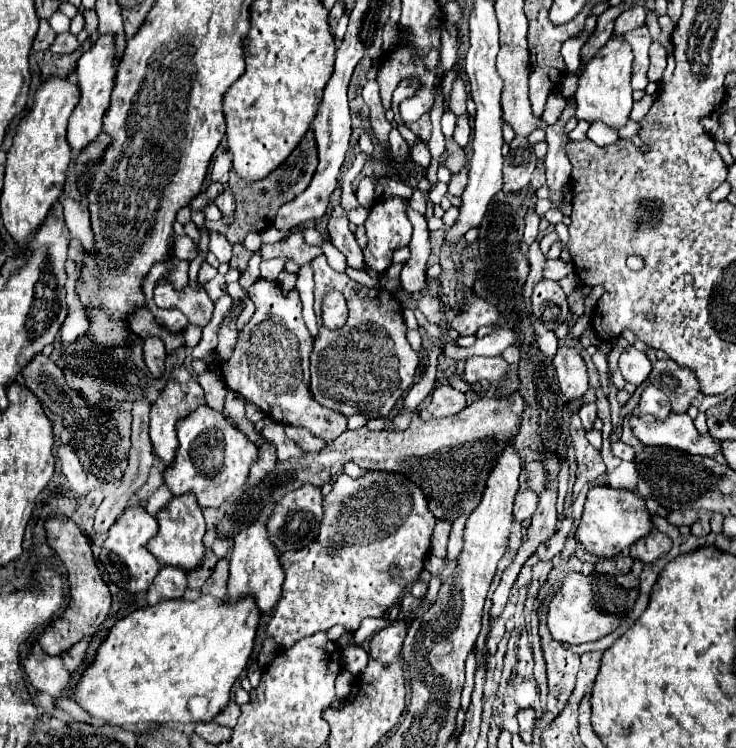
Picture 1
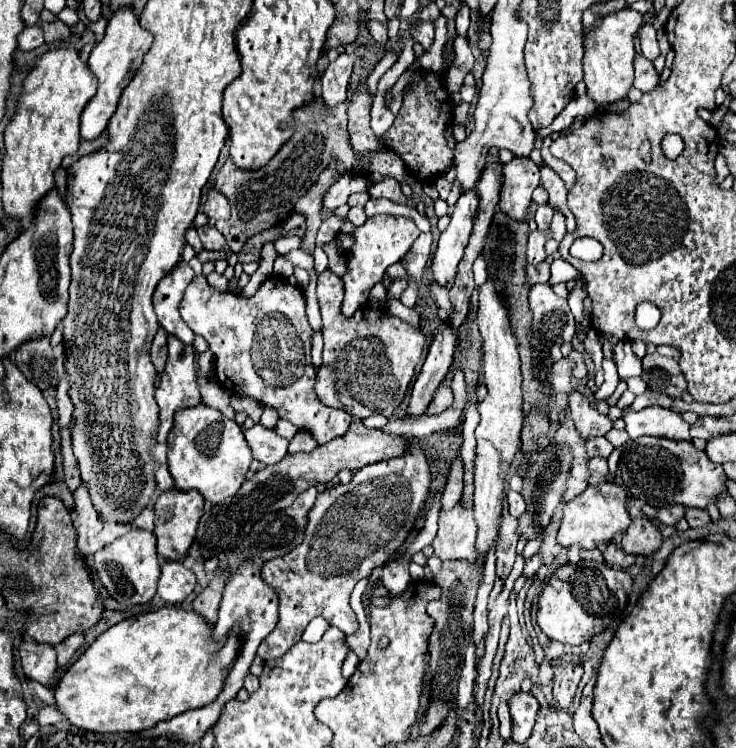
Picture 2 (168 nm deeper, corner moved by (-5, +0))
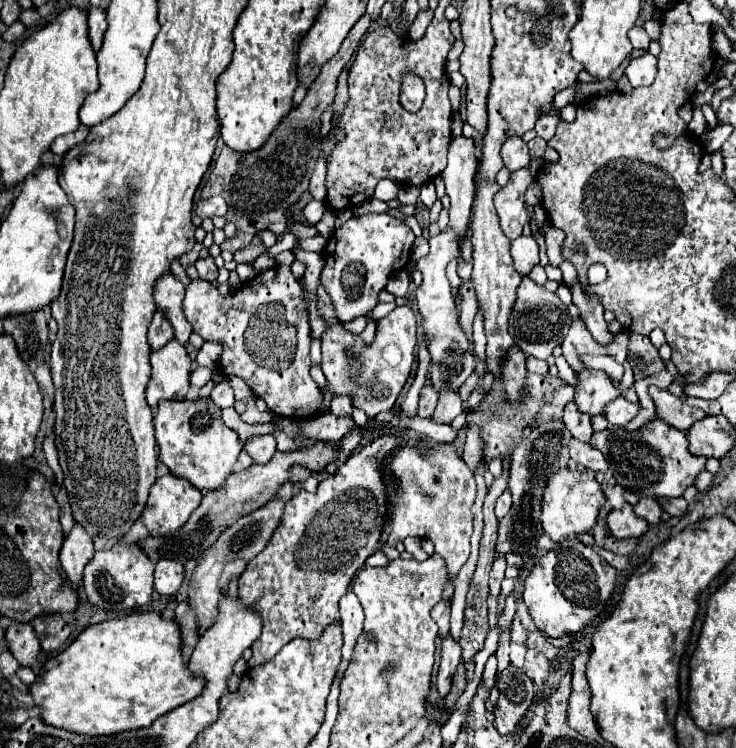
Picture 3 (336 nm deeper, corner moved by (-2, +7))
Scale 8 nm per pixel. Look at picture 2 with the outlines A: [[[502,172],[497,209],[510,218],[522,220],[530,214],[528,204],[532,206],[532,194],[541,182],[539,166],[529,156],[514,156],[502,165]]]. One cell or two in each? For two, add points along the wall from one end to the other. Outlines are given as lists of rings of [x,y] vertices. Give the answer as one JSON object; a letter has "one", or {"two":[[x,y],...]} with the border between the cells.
{"A":"one"}

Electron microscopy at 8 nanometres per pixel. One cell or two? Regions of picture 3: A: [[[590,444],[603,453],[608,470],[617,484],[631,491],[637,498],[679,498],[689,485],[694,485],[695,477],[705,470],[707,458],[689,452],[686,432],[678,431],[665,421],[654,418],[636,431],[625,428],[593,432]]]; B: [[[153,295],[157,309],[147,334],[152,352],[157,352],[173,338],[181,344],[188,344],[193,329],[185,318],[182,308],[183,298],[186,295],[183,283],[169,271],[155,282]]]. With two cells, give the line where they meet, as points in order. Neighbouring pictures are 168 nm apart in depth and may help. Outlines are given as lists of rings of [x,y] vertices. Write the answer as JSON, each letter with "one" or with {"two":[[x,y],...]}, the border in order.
{"A":"one","B":{"two":[[157,308],[164,313],[169,321],[174,337]]}}

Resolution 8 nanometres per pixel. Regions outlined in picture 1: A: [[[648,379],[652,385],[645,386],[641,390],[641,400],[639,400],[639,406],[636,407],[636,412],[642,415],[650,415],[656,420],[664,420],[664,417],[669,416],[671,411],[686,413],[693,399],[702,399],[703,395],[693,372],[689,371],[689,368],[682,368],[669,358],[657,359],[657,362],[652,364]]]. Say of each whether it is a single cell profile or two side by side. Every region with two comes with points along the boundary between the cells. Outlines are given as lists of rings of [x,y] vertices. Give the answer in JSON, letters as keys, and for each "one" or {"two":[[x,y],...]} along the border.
{"A":{"two":[[651,385],[655,385],[666,395],[672,410]]}}

